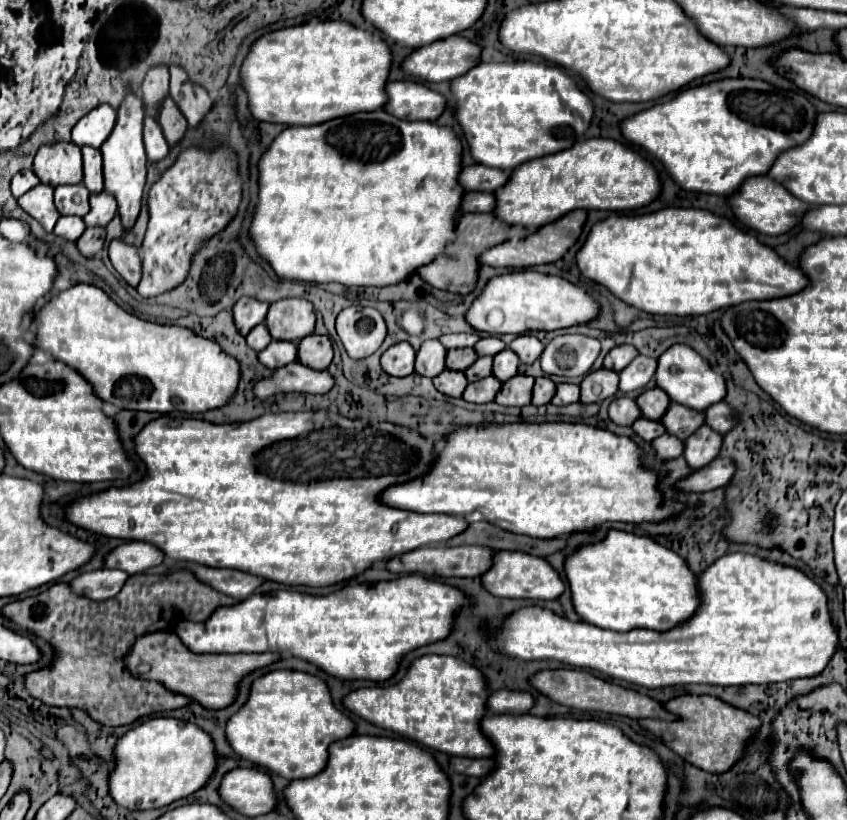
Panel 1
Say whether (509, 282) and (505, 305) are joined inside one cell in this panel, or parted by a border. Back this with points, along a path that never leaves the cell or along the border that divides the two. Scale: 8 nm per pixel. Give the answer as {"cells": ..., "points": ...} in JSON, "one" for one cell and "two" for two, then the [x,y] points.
{"cells":"one","points":[[510,294]]}

